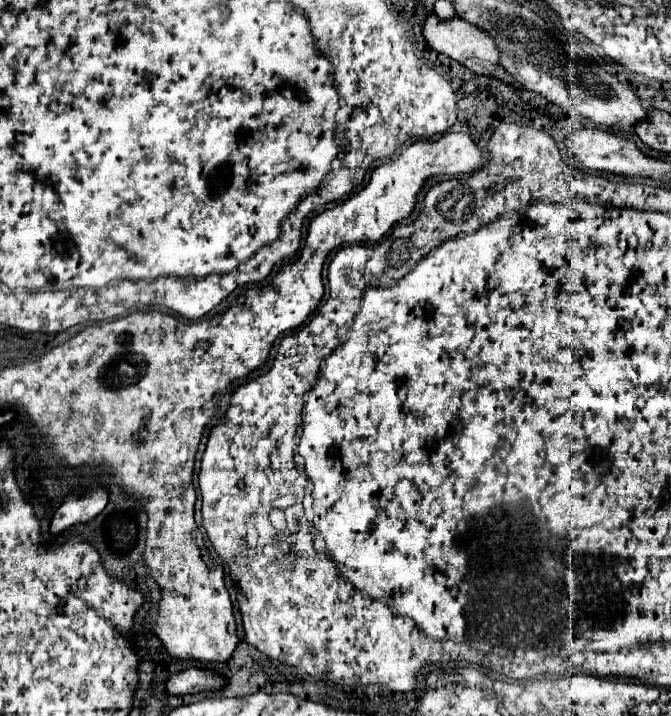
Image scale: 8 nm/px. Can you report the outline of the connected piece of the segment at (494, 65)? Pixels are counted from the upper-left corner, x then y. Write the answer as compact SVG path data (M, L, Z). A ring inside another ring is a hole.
M432 13L432 15L428 15L426 21L424 21L422 35L424 35L426 43L428 43L432 49L436 49L438 53L448 55L450 59L462 63L462 65L468 67L470 71L474 71L474 73L484 73L484 75L502 79L504 83L510 83L510 85L518 87L518 83L500 67L500 63L498 63L498 49L496 49L492 37L490 37L488 33L484 33L482 29L478 29L476 25L470 25L468 21L464 21L464 19L460 19L460 17L454 17L452 21L438 21L438 17Z

